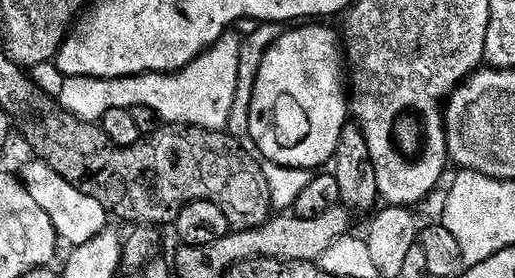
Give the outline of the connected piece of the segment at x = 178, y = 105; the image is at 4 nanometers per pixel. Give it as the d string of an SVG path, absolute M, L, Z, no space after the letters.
M242 18L235 21L233 29L224 33L222 38L202 53L198 59L187 64L182 71L172 73L144 73L141 76L127 76L122 79L94 79L88 76L67 77L58 95L58 103L68 113L74 113L80 120L97 123L111 108L138 109L140 106L158 114L163 123L202 129L223 131L229 122L230 112L233 110L234 94L237 93L238 67L241 62L241 46L243 37L254 34L260 22L254 18Z

